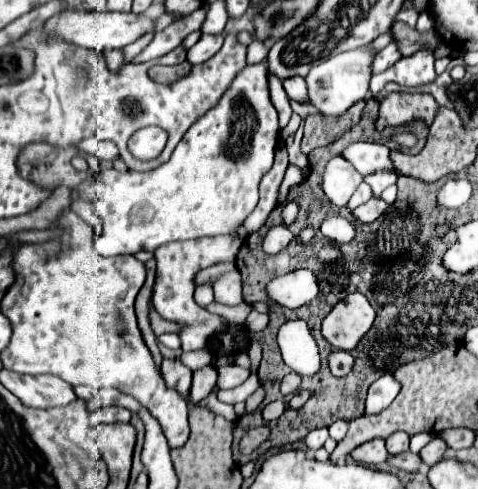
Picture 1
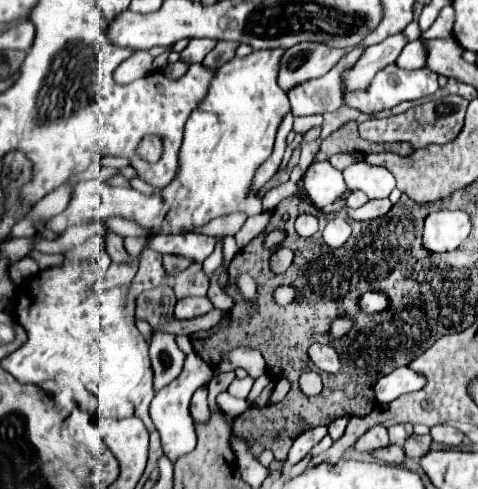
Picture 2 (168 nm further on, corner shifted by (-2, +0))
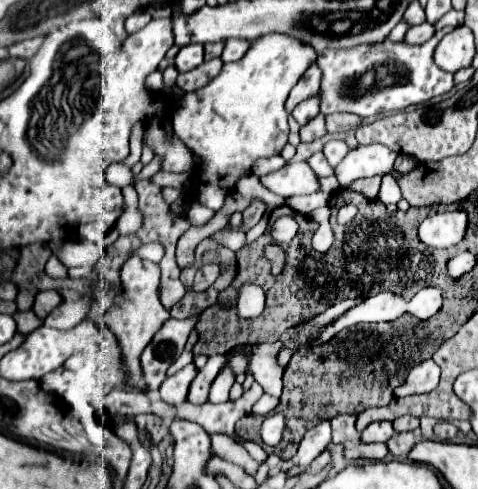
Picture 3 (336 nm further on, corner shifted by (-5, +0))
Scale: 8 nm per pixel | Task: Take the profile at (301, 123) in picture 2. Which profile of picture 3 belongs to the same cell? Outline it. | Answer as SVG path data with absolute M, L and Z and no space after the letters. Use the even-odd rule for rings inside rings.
M322 113L316 115L316 117L314 117L310 123L306 123L304 127L300 127L300 139L306 141L306 143L310 143L310 141L314 141L314 139L318 139L318 137L322 137L322 135L326 135L324 115L322 115Z

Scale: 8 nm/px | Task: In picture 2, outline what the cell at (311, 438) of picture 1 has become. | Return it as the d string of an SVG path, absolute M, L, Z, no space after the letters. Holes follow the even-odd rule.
M313 427L313 429L301 433L301 435L295 439L295 443L293 443L293 447L291 447L289 457L287 457L285 463L287 463L287 465L293 465L293 463L299 463L301 459L305 459L305 457L309 455L309 451L311 451L325 435L327 435L327 427Z

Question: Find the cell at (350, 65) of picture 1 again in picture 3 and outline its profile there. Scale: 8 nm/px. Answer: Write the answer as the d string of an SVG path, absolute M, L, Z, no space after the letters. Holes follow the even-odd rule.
M422 23L422 25L416 25L416 27L410 27L404 35L404 43L406 45L422 45L424 41L428 41L430 37L434 35L434 27L430 23Z

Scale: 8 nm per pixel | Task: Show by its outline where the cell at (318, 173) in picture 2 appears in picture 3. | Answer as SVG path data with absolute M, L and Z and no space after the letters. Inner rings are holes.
M306 161L286 163L280 171L260 177L260 183L282 197L310 195L320 191L320 179Z

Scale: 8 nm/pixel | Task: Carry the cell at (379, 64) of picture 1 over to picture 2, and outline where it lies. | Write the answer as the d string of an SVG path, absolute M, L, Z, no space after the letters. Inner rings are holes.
M411 41L399 55L397 59L397 65L403 67L403 69L421 69L421 67L427 67L425 63L427 59L427 51L425 51L425 45L421 41Z

